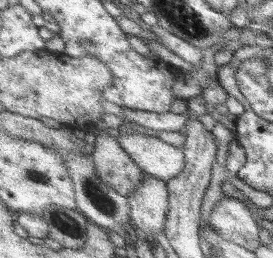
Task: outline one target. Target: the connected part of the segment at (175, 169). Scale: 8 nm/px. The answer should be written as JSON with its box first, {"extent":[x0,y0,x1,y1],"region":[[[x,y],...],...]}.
{"extent":[118,134,186,183],"region":[[[121,134],[118,139],[131,158],[153,177],[169,183],[185,172],[186,154],[183,148],[173,147],[148,134]]]}

